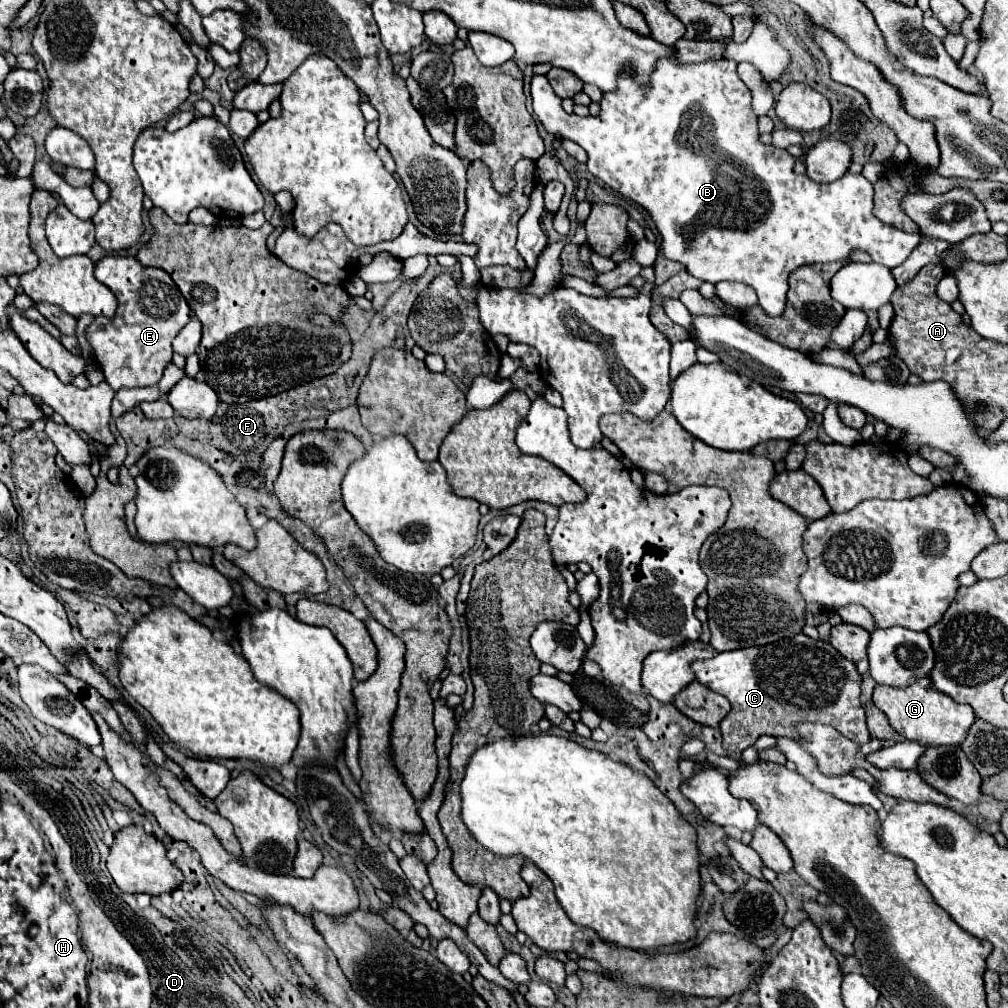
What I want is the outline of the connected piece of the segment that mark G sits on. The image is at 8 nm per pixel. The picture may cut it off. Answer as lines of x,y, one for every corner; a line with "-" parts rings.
930,677
918,679
914,685
904,689
894,689
888,685
876,685
874,689
874,705
888,717
890,725
908,741
916,741
922,745
960,745
976,715
970,705
960,705
950,699
946,693
938,691

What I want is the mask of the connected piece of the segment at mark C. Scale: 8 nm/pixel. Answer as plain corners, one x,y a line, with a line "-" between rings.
800,633
766,647
716,653
712,659
694,661
692,669
702,685
718,691
732,705
730,713
720,721
726,751
744,751
754,745
760,735
788,737
800,743
802,737
796,731
796,723
802,721
832,725
844,737
860,745
870,741
864,709
860,705
862,675
856,663
842,657
828,641
810,639

